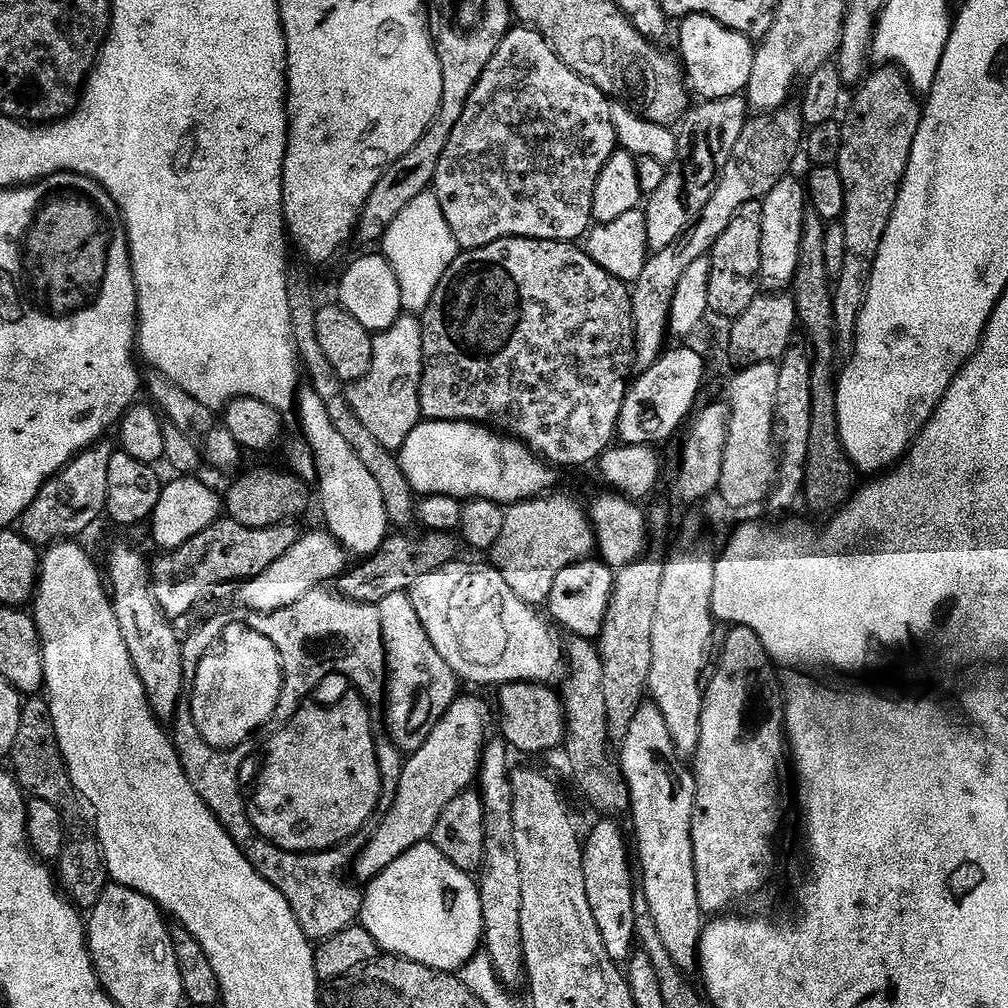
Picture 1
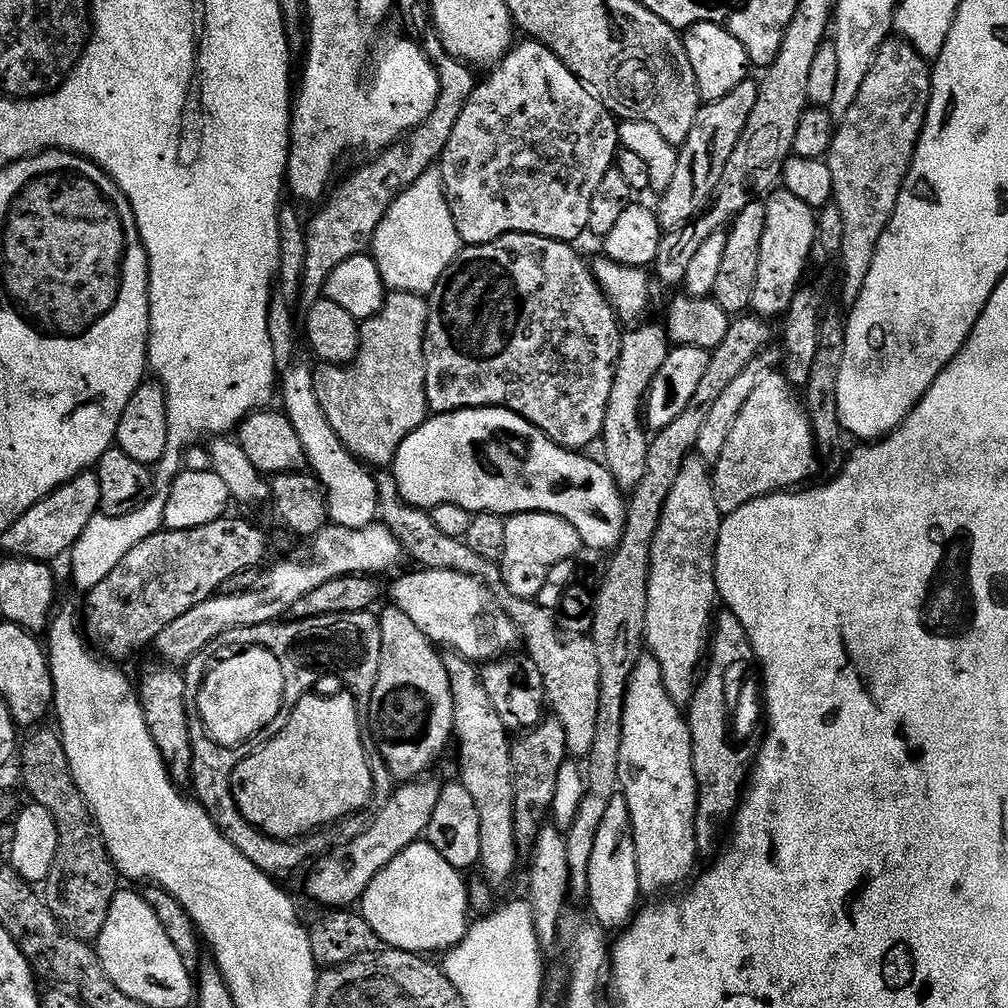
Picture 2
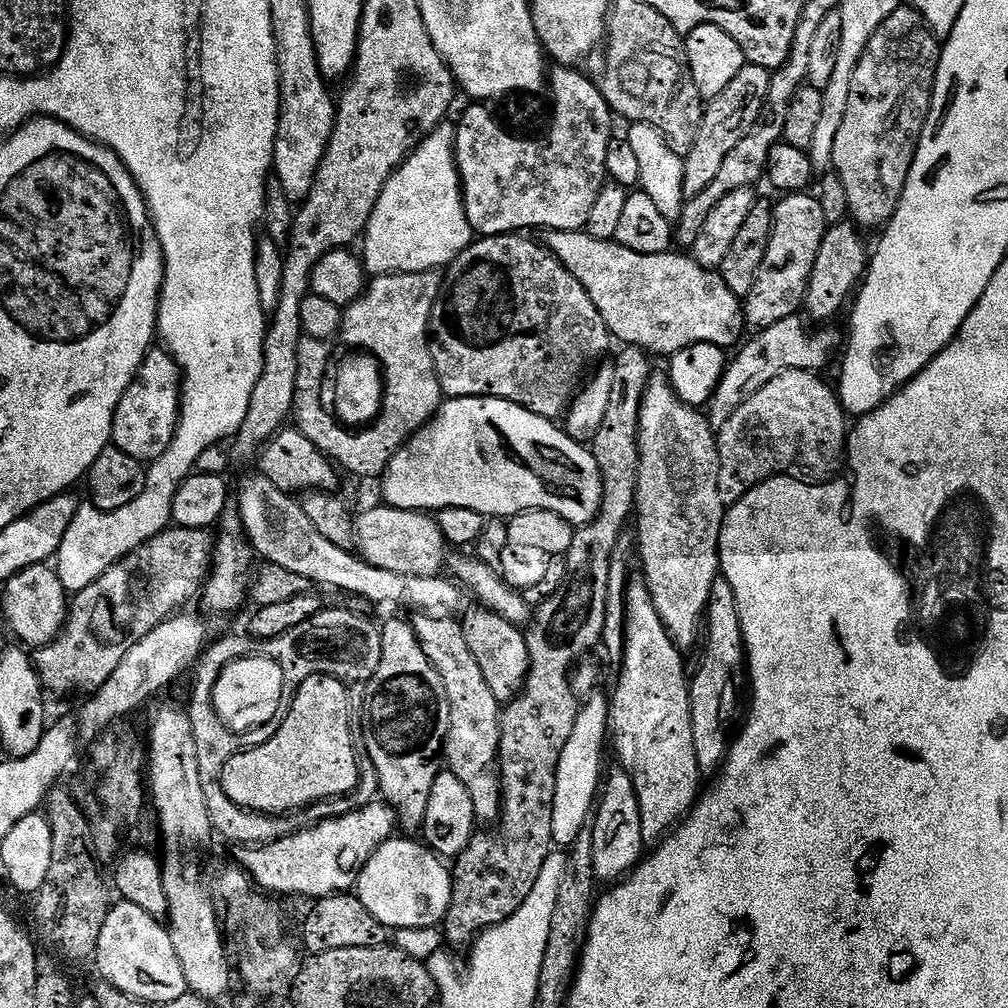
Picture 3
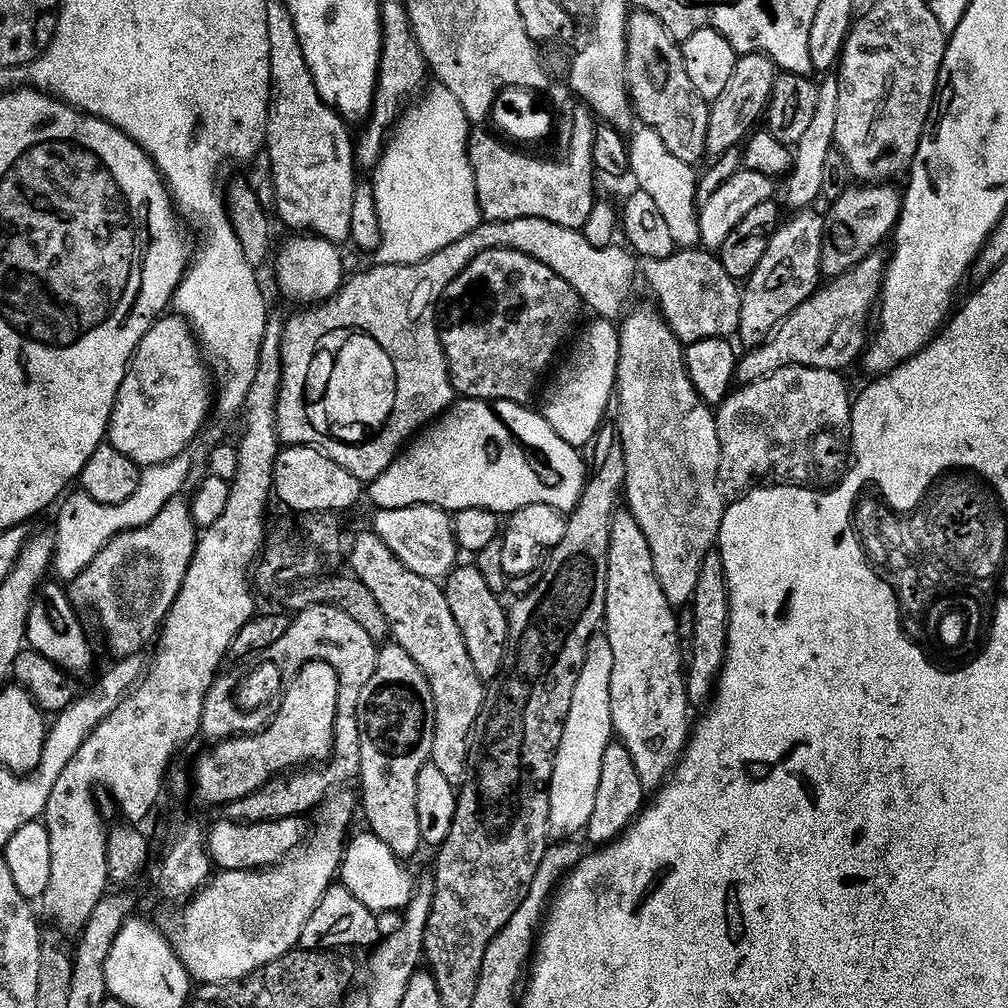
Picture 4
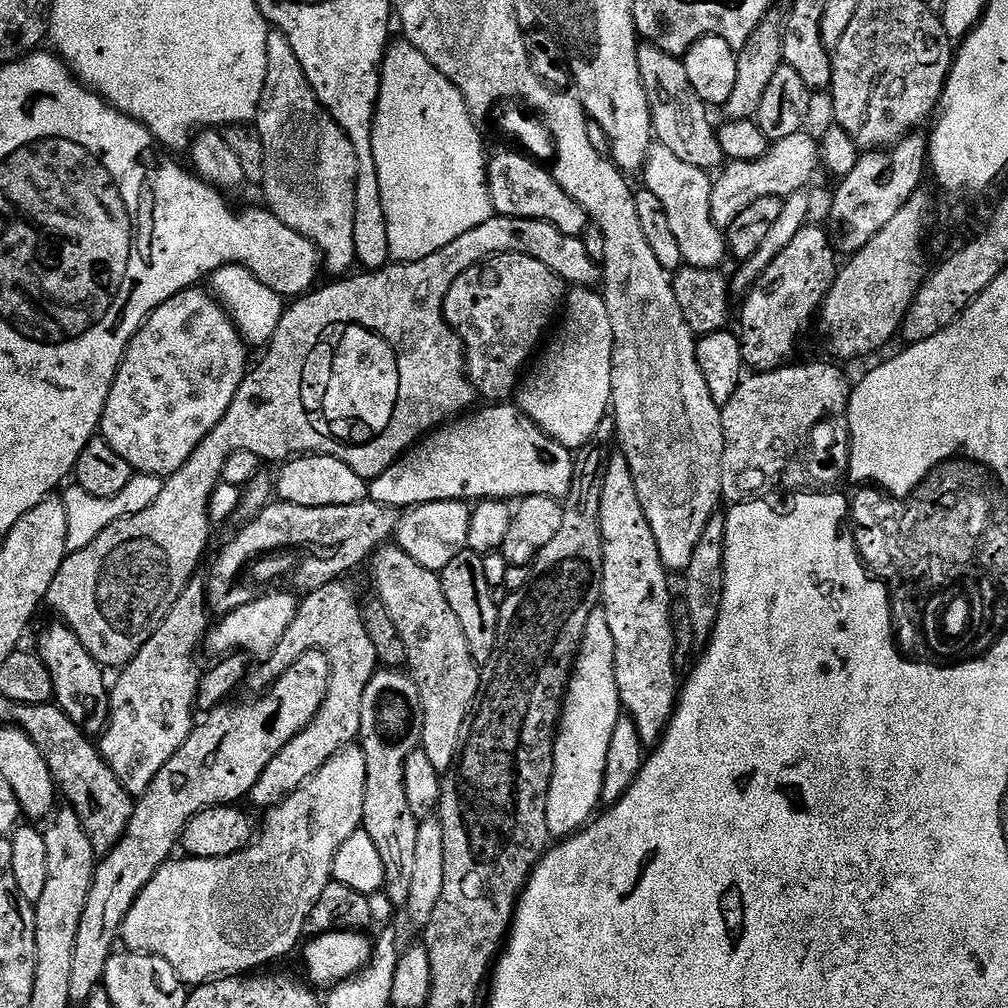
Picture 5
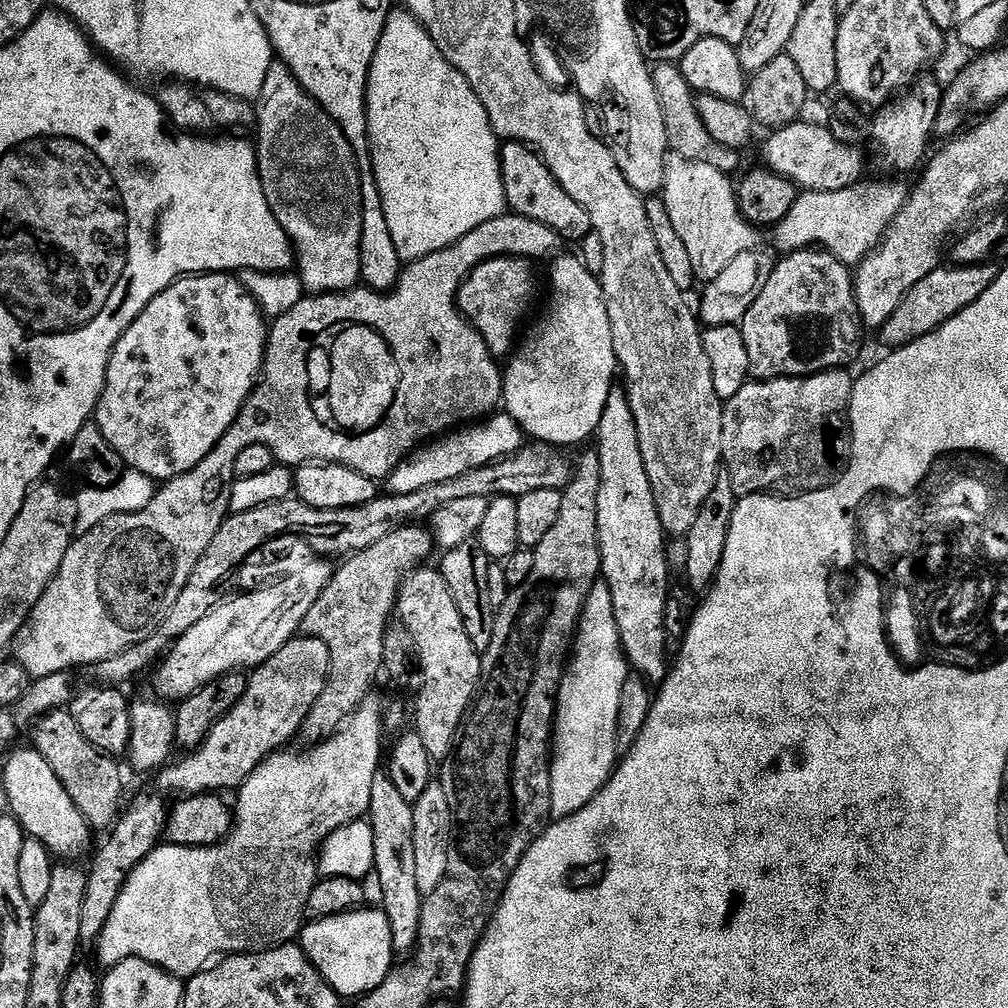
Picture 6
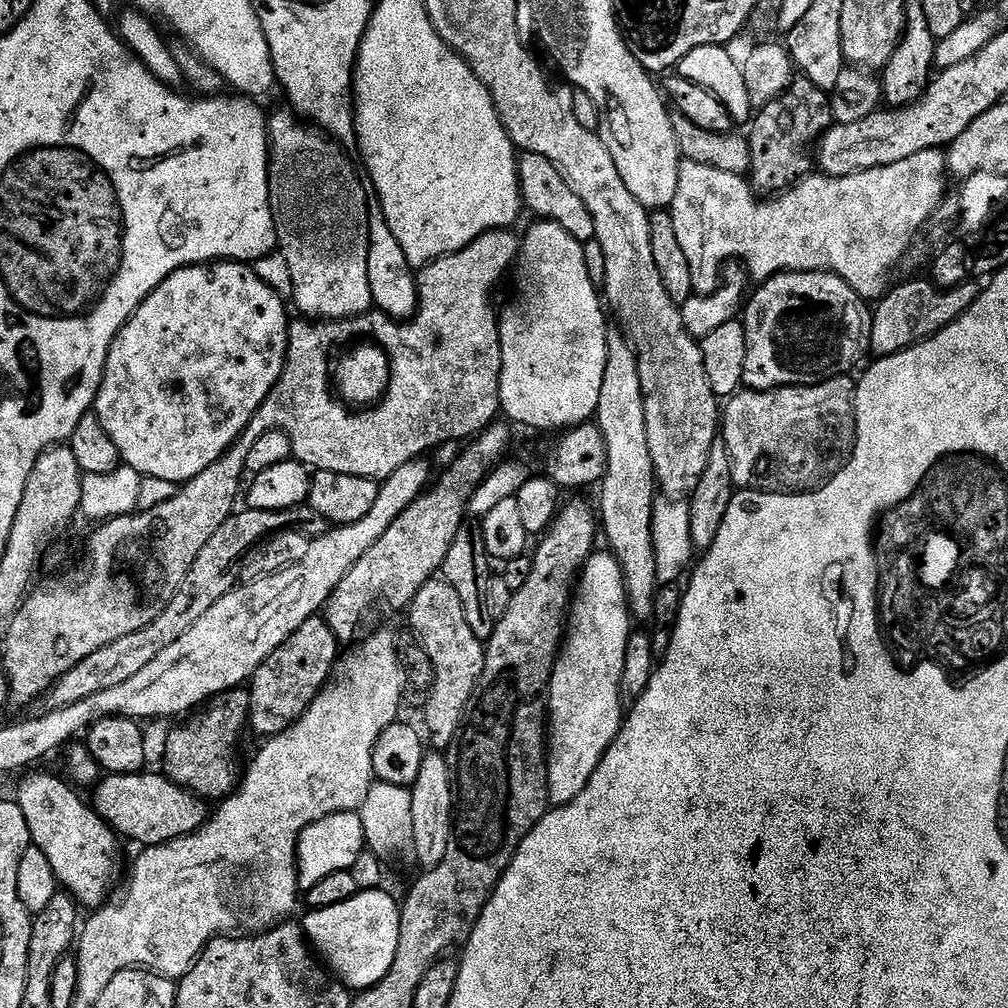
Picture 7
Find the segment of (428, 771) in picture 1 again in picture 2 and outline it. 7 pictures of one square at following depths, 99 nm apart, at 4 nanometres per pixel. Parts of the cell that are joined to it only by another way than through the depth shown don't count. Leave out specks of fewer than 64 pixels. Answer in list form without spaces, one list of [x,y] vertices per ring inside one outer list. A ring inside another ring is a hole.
[[[421,778],[401,783],[393,791],[392,797],[385,804],[379,805],[380,813],[373,818],[372,825],[365,832],[358,833],[349,844],[341,848],[333,847],[323,853],[311,865],[313,868],[308,876],[308,892],[318,903],[325,904],[323,907],[328,910],[348,910],[359,905],[370,882],[374,882],[374,878],[378,878],[378,874],[386,870],[386,866],[390,866],[390,862],[394,862],[402,850],[417,843],[427,833],[442,787],[441,781],[432,779]]]

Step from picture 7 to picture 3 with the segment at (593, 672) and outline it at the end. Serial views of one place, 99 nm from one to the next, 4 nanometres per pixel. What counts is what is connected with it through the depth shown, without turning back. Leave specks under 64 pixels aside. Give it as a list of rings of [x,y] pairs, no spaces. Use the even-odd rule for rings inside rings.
[[[593,692],[581,703],[580,713],[574,722],[574,734],[570,734],[566,750],[562,750],[562,758],[558,762],[552,835],[552,843],[556,846],[571,846],[575,842],[578,834],[589,823],[598,800],[598,791],[602,786],[600,762],[604,758],[604,739],[610,736],[610,700],[602,692]]]

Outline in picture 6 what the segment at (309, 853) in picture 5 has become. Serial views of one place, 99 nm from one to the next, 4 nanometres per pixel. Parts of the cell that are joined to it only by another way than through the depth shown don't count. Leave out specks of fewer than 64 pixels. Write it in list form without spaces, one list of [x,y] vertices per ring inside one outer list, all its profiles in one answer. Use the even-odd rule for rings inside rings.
[[[369,698],[351,716],[347,724],[340,731],[335,732],[328,739],[320,741],[312,752],[288,752],[281,750],[273,752],[248,776],[247,782],[241,784],[235,793],[234,823],[231,832],[221,844],[209,848],[191,848],[177,844],[161,843],[143,860],[130,874],[130,878],[122,886],[118,894],[118,902],[114,902],[114,910],[110,910],[110,918],[106,918],[106,926],[102,926],[102,934],[96,939],[94,951],[100,959],[99,967],[107,970],[118,966],[118,962],[126,962],[130,958],[138,958],[166,970],[177,978],[191,978],[203,972],[217,958],[242,956],[246,952],[264,952],[267,948],[277,948],[283,944],[291,944],[300,935],[301,928],[306,923],[304,911],[306,902],[310,902],[310,890],[314,890],[318,879],[318,857],[324,839],[334,830],[352,824],[354,821],[367,817],[370,806],[370,790],[374,790],[374,778],[382,768],[382,752],[380,756],[380,736],[382,737],[382,708],[376,705],[375,699]]]

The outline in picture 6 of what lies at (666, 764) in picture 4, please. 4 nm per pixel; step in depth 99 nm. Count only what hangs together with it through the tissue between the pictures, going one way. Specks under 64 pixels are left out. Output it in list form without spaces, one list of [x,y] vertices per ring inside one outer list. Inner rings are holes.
[[[613,387],[612,393],[606,398],[606,410],[602,410],[602,422],[598,426],[594,437],[594,450],[600,459],[602,466],[602,486],[598,486],[598,546],[600,547],[600,575],[603,583],[607,584],[610,590],[610,598],[614,598],[614,618],[618,622],[618,634],[620,635],[620,646],[624,653],[624,659],[628,662],[628,667],[635,675],[645,681],[663,681],[668,675],[670,660],[664,655],[668,652],[668,632],[664,629],[664,615],[668,612],[668,572],[670,544],[666,539],[666,533],[662,526],[662,518],[658,514],[658,506],[654,502],[654,492],[650,490],[649,479],[646,478],[646,464],[642,462],[642,446],[638,446],[638,428],[634,426],[634,412],[630,410],[627,391],[623,387]]]

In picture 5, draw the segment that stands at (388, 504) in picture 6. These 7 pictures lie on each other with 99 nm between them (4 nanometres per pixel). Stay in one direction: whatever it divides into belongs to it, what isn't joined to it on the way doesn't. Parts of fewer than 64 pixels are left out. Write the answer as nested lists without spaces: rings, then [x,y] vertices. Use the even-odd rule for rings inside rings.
[[[371,498],[354,502],[354,506],[294,506],[285,500],[267,504],[255,518],[239,525],[236,537],[213,562],[206,575],[206,603],[216,614],[248,605],[255,599],[255,591],[238,586],[232,592],[236,579],[243,572],[245,575],[249,565],[261,557],[292,548],[300,551],[292,579],[303,590],[321,588],[347,577],[347,572],[354,571],[363,560],[365,563],[377,548],[395,537],[401,515],[401,509],[379,504]]]

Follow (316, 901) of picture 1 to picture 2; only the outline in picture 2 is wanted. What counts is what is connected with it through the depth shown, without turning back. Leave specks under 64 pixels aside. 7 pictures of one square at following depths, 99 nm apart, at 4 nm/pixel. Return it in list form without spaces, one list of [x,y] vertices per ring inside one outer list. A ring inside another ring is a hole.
[[[204,658],[189,662],[182,668],[186,682],[186,718],[190,722],[190,742],[194,750],[190,781],[194,799],[206,810],[206,814],[214,822],[214,826],[218,826],[221,834],[228,839],[230,846],[234,846],[234,850],[242,850],[243,856],[250,858],[250,862],[254,862],[254,866],[258,866],[258,870],[262,870],[267,876],[273,878],[288,876],[291,872],[298,871],[304,863],[307,865],[313,858],[329,851],[330,843],[328,844],[324,834],[312,834],[307,838],[294,841],[276,840],[273,836],[267,836],[262,830],[255,828],[250,822],[246,822],[242,810],[238,810],[236,799],[232,793],[232,775],[240,765],[241,753],[225,745],[216,744],[208,736],[208,732],[204,728],[202,713],[199,710],[198,691],[203,685],[209,668],[210,664],[207,664]]]

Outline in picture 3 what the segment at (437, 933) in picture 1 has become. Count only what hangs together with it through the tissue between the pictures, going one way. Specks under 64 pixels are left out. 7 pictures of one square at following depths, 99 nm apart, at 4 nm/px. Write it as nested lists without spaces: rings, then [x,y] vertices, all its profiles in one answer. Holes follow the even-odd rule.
[[[419,839],[387,840],[366,862],[354,892],[362,906],[389,930],[395,928],[432,928],[443,921],[452,897],[449,865]]]

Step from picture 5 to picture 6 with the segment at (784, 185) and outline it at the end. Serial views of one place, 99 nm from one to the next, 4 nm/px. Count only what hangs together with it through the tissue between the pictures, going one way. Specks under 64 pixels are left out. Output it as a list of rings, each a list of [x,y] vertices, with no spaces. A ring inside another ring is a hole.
[[[797,122],[777,128],[764,144],[764,160],[771,171],[785,176],[797,189],[806,192],[837,192],[861,183],[864,156],[859,147],[838,142],[831,127]]]

